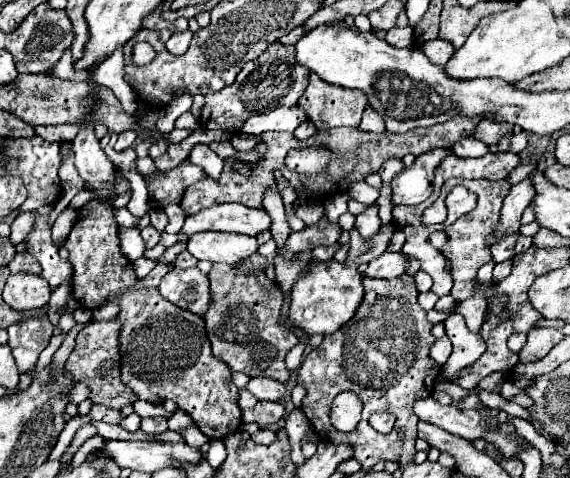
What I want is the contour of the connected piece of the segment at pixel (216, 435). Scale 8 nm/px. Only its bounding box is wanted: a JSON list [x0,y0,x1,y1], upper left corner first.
[64,201,242,439]

